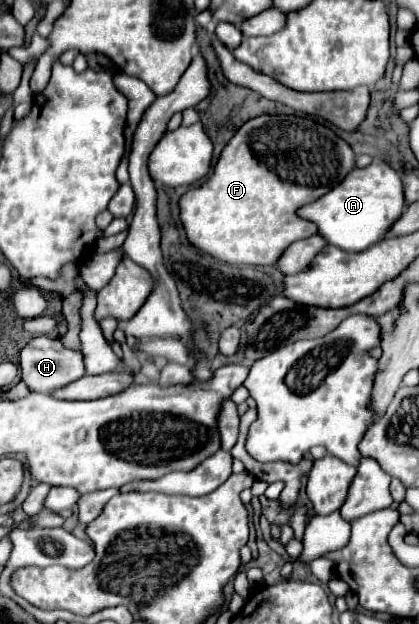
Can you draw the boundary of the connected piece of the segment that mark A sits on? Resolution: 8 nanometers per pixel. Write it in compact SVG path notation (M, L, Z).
M375 160L365 168L355 168L339 186L323 198L301 206L297 214L299 218L315 222L317 232L327 240L327 244L343 250L367 250L385 238L391 224L401 216L403 206L403 182L399 172L389 164Z

